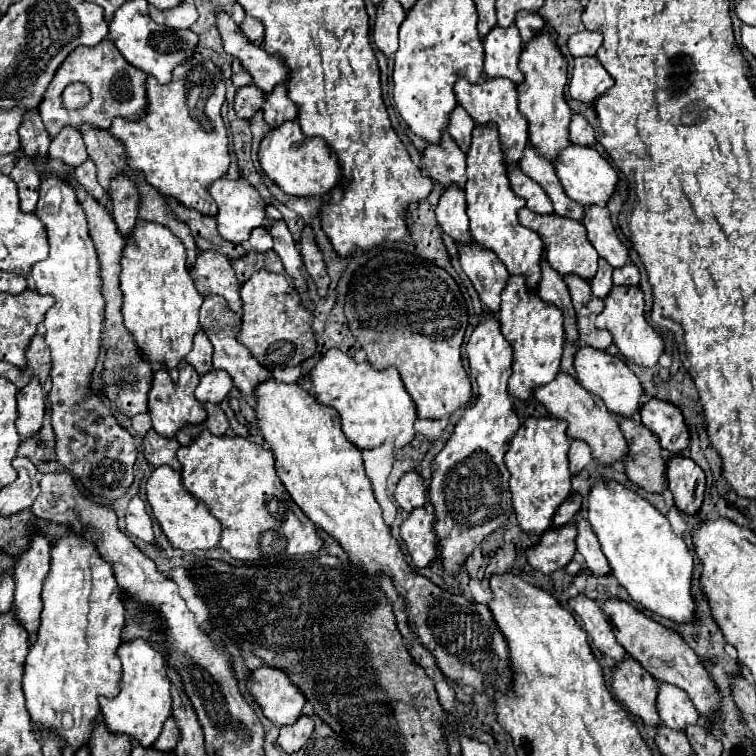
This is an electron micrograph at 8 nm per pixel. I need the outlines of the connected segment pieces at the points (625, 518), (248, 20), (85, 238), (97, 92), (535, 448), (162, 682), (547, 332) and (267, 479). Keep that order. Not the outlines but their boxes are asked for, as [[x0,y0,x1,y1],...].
[[575,481,695,623],[239,15,263,45],[31,171,137,501],[37,39,147,137],[505,415,593,535],[99,639,179,751],[499,275,563,399],[177,429,323,559]]

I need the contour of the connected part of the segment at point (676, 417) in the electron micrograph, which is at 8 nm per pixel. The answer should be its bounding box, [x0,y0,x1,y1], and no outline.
[639,397,689,453]

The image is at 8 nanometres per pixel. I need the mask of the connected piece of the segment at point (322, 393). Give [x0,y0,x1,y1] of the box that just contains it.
[309,349,417,451]

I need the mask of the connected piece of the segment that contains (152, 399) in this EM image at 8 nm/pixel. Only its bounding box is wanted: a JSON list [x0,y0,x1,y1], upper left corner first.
[149,361,207,437]

